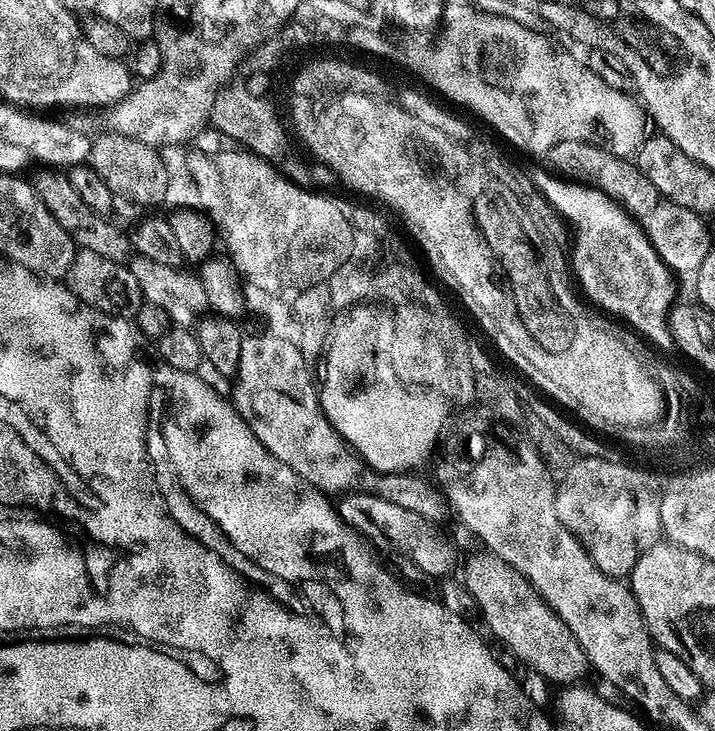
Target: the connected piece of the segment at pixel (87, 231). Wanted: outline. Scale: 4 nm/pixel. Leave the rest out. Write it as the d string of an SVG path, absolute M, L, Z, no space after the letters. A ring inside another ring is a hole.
M40 170L36 180L31 181L31 186L38 194L42 206L50 210L54 222L62 226L70 234L70 238L75 242L77 249L85 248L93 254L99 254L102 258L110 258L117 262L124 262L129 259L132 252L132 242L127 231L119 232L111 223L107 216L94 214L86 202L82 202L82 197L76 193L74 186L70 186L67 175L60 170Z

